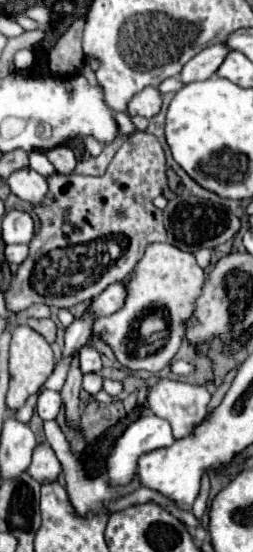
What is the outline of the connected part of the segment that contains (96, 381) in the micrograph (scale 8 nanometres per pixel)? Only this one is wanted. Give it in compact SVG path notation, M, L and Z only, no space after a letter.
M85 374L83 376L83 390L89 394L97 394L101 390L103 378L99 374Z

